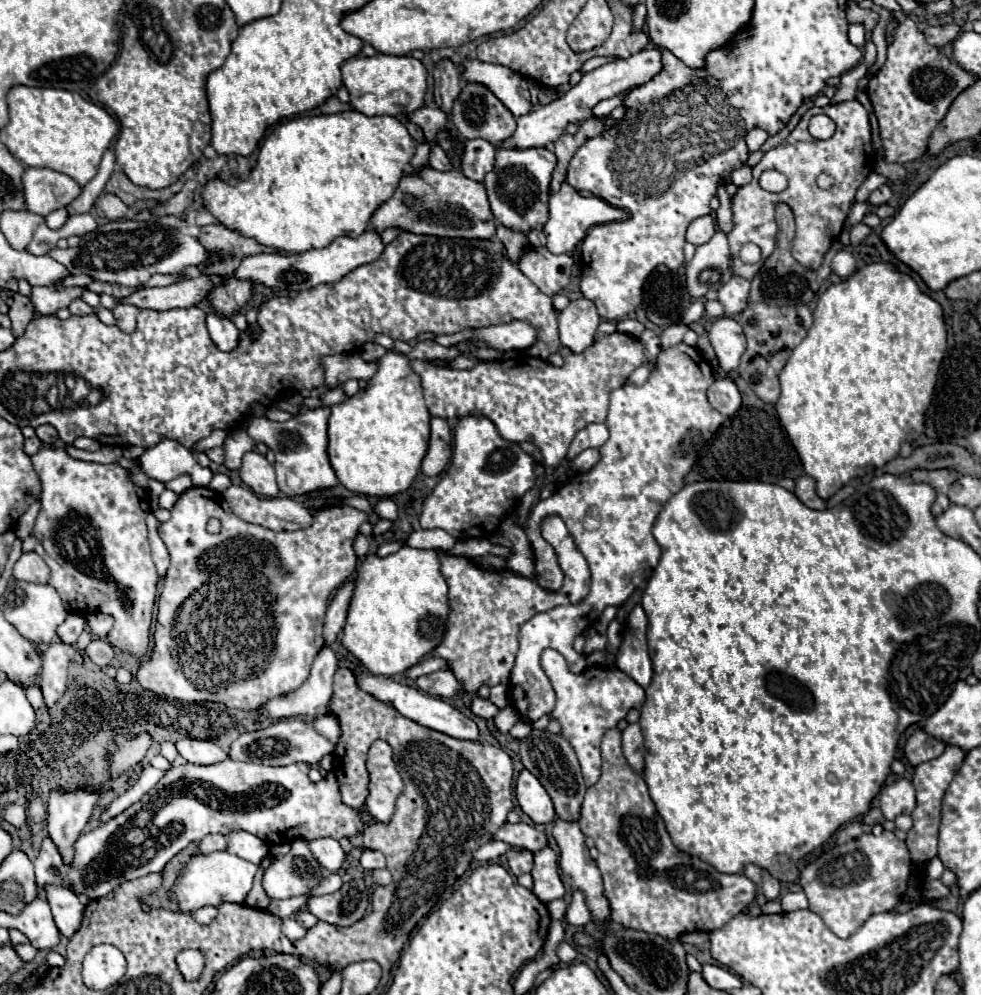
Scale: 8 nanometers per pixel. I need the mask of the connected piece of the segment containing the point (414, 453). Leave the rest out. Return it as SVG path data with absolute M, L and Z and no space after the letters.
M388 351L378 361L378 371L368 379L366 389L348 397L340 405L330 407L328 419L328 457L338 481L360 495L368 497L392 497L410 487L420 471L420 463L426 455L430 439L430 413L422 397L422 385L418 373L410 367L410 359L398 351Z

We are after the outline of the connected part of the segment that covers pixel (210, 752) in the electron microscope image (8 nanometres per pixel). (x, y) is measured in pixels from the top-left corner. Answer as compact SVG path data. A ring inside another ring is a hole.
M186 737L186 739L176 741L176 749L186 761L196 763L196 765L212 765L226 759L226 753L218 749L212 741L198 741L198 739Z

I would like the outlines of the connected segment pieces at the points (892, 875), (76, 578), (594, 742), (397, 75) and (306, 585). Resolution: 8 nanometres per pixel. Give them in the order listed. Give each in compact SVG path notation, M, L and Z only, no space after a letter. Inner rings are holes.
M882 831L880 835L862 833L806 865L800 873L800 885L808 897L810 909L826 921L832 933L840 939L848 939L870 915L892 911L900 903L910 877L910 865L906 843L892 831Z
M46 445L32 457L32 463L42 481L40 513L36 517L34 537L38 541L38 547L44 549L44 559L48 557L50 561L54 561L54 565L48 565L52 571L52 587L60 593L67 610L74 611L74 605L82 605L86 606L85 612L100 611L112 615L116 623L108 633L108 641L120 651L144 657L158 583L158 573L150 557L148 527L144 521L146 513L150 511L148 493L144 489L138 489L130 481L126 469L122 469L120 465L80 461L70 457L64 447Z
M546 649L542 653L540 665L542 665L546 677L550 679L552 687L556 691L556 697L558 697L552 717L556 713L556 717L560 719L562 735L570 741L570 745L574 747L574 751L578 755L578 761L582 767L582 777L584 777L586 785L594 785L600 777L602 735L606 733L606 729L616 727L616 723L620 719L624 719L632 707L642 707L644 689L634 679L630 679L626 673L622 673L618 669L592 665L584 673L576 675L568 669L566 659L554 649Z
M382 55L352 57L342 63L342 81L350 93L350 105L364 115L410 115L424 105L426 67L414 57Z
M192 487L188 491L184 491L174 509L172 509L172 517L160 525L160 539L164 541L168 553L170 553L170 567L168 567L168 573L162 581L162 587L160 589L160 597L158 597L158 619L156 619L156 627L154 627L154 649L148 651L148 657L140 661L138 669L136 669L136 681L156 693L156 695L164 695L164 697L170 697L170 699L178 699L178 701L186 701L186 703L200 703L200 701L214 701L214 703L222 703L230 709L242 709L242 711L256 711L260 705L268 703L270 699L278 697L278 695L286 695L294 689L298 689L308 677L310 677L310 667L314 663L314 657L318 655L318 651L324 647L324 637L322 637L322 627L324 627L324 615L326 615L326 609L328 609L328 601L332 597L332 591L338 589L344 581L348 581L354 571L356 571L356 563L358 563L358 557L354 553L354 539L358 535L358 529L360 525L368 521L368 515L358 511L358 509L352 509L352 507L332 507L332 509L322 509L316 513L316 519L314 519L314 525L310 525L308 529L300 529L300 531L270 531L270 529L264 529L260 525L252 525L252 523L246 523L242 521L240 517L236 517L230 507L226 505L224 497L212 489L206 489L206 487ZM216 515L216 519L220 519L222 523L222 529L220 533L216 535L210 535L206 531L206 521Z

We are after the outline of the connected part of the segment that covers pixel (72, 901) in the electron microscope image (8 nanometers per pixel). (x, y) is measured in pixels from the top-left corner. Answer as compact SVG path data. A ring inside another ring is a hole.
M46 885L46 899L50 903L54 923L64 937L72 937L80 927L84 905L78 901L76 893L62 885Z

